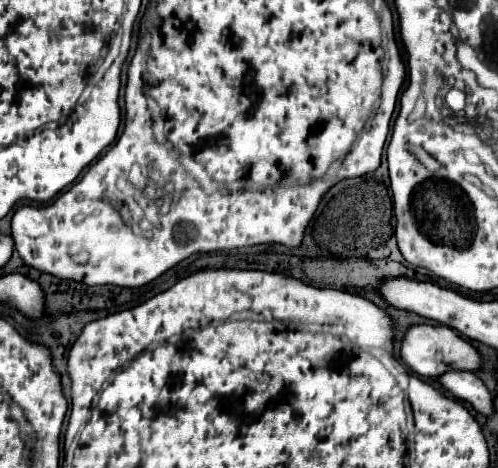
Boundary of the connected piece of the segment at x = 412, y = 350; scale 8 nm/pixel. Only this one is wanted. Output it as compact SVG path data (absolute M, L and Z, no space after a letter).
M412 324L408 326L402 342L400 342L400 356L406 362L406 366L424 376L424 378L434 378L440 376L442 372L448 372L452 368L456 370L478 370L480 368L480 354L474 350L472 344L462 340L452 328L448 326L432 326L432 324Z

